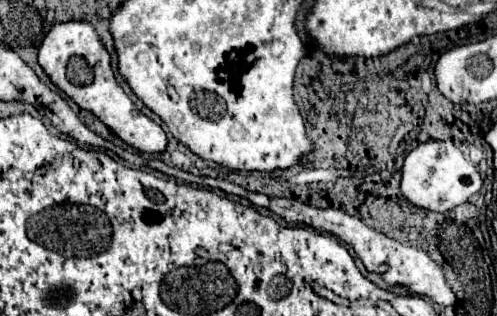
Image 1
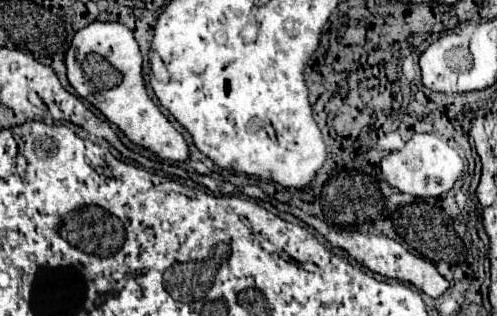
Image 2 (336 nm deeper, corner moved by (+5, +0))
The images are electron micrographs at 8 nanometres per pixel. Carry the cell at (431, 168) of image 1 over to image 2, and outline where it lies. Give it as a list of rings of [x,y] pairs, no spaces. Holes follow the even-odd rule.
[[[415,133],[403,149],[393,151],[381,159],[381,173],[385,181],[407,195],[413,197],[439,197],[453,187],[453,183],[463,173],[463,161],[453,147],[431,133]]]

